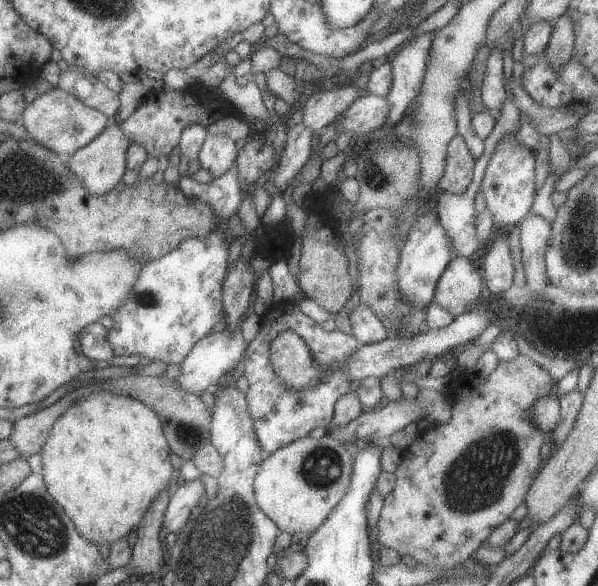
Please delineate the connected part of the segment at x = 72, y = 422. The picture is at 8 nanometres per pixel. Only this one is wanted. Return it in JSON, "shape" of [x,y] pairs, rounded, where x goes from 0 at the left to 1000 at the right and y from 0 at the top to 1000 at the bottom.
{"shape":[[[184,667],[140,676],[114,695],[94,717],[65,771],[70,816],[82,845],[119,886],[130,911],[161,932],[186,930],[229,903],[251,858],[286,824],[284,763],[274,747],[268,715],[232,683]]]}

